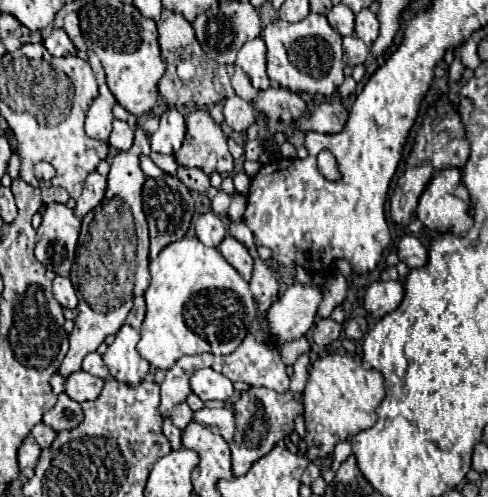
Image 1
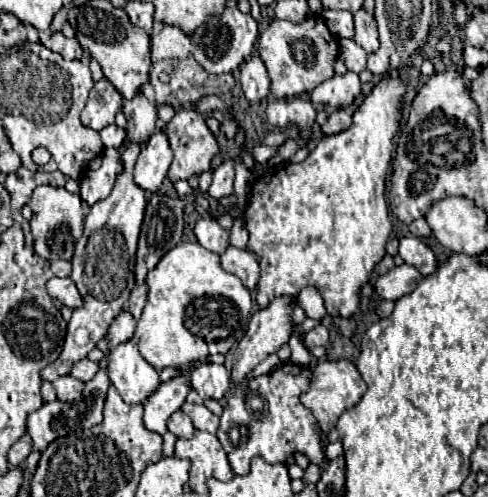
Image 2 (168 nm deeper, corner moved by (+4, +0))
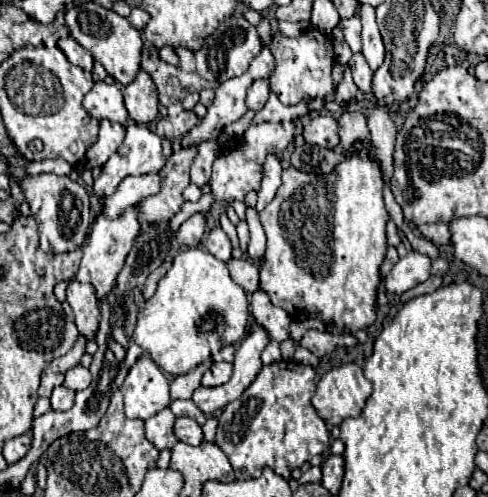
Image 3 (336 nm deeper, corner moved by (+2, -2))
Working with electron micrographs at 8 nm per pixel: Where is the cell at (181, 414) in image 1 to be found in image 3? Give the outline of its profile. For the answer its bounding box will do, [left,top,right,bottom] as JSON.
[175,418,203,446]

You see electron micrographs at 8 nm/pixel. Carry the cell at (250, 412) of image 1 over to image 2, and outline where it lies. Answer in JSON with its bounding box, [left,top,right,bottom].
[217,364,325,474]

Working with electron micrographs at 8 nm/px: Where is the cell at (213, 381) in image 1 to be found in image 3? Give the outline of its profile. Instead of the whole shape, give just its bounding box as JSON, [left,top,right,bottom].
[203,362,233,386]

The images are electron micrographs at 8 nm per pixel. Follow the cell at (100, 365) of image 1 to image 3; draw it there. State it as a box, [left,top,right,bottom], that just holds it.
[63,366,91,392]

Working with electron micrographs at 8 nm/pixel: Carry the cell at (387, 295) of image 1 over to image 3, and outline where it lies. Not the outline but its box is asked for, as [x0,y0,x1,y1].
[385,250,431,294]

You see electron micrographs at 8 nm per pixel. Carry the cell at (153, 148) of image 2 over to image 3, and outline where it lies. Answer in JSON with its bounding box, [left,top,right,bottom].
[99,174,161,218]

